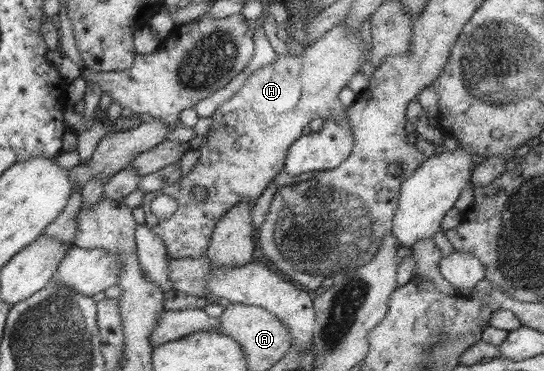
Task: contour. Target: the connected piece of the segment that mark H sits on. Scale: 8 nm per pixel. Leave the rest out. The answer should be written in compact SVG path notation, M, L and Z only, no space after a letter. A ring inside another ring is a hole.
M340 22L325 31L325 34L317 38L316 42L309 43L301 56L276 54L271 64L265 64L253 70L241 84L241 88L231 98L219 105L210 116L211 126L204 134L207 141L198 148L200 155L191 170L180 175L174 184L144 194L139 206L144 212L144 225L163 241L169 259L197 258L205 254L213 227L221 215L237 204L255 203L255 200L273 181L273 177L282 167L289 176L295 176L313 170L331 170L349 156L353 148L352 128L348 122L346 108L339 101L338 94L361 70L362 41L359 30L347 28L345 22ZM316 117L325 122L321 130L302 136L303 128L307 127L309 122ZM195 186L201 186L206 192L206 198L203 201L195 201L192 198L191 190ZM157 194L167 194L177 202L177 208L169 218L157 220L155 216L147 216L147 204Z

